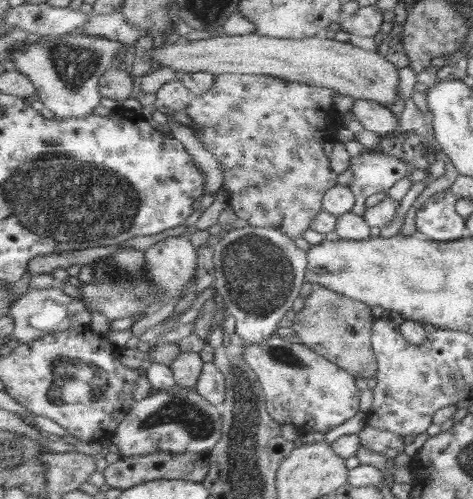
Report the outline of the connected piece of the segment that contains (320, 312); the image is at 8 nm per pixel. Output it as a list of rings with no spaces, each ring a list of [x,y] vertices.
[[[316,286],[305,297],[304,307],[296,313],[291,328],[302,343],[316,350],[316,353],[322,354],[328,361],[336,362],[352,376],[368,380],[376,375],[378,368],[372,345],[374,324],[375,318],[367,303],[356,301],[332,289]]]

